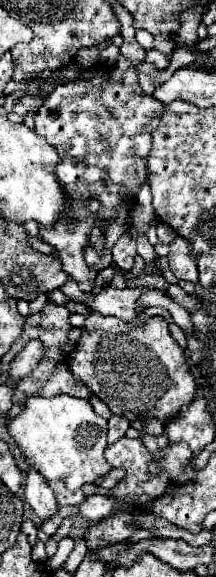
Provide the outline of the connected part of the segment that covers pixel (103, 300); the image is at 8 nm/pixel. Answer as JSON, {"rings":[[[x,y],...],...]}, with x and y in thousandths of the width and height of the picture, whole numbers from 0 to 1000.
{"rings":[[[319,484],[301,487],[282,497],[273,497],[310,515],[366,522],[366,525],[394,525],[412,529],[431,539],[468,542],[468,546],[523,546],[523,549],[551,549],[569,556],[606,556],[625,553],[662,532],[634,532],[634,522],[644,515],[662,511],[662,504],[681,501],[708,501],[708,497],[616,497],[616,501],[532,501],[532,497],[495,497],[477,501],[458,511],[412,511],[412,508],[384,508],[366,501],[366,494]]]}

